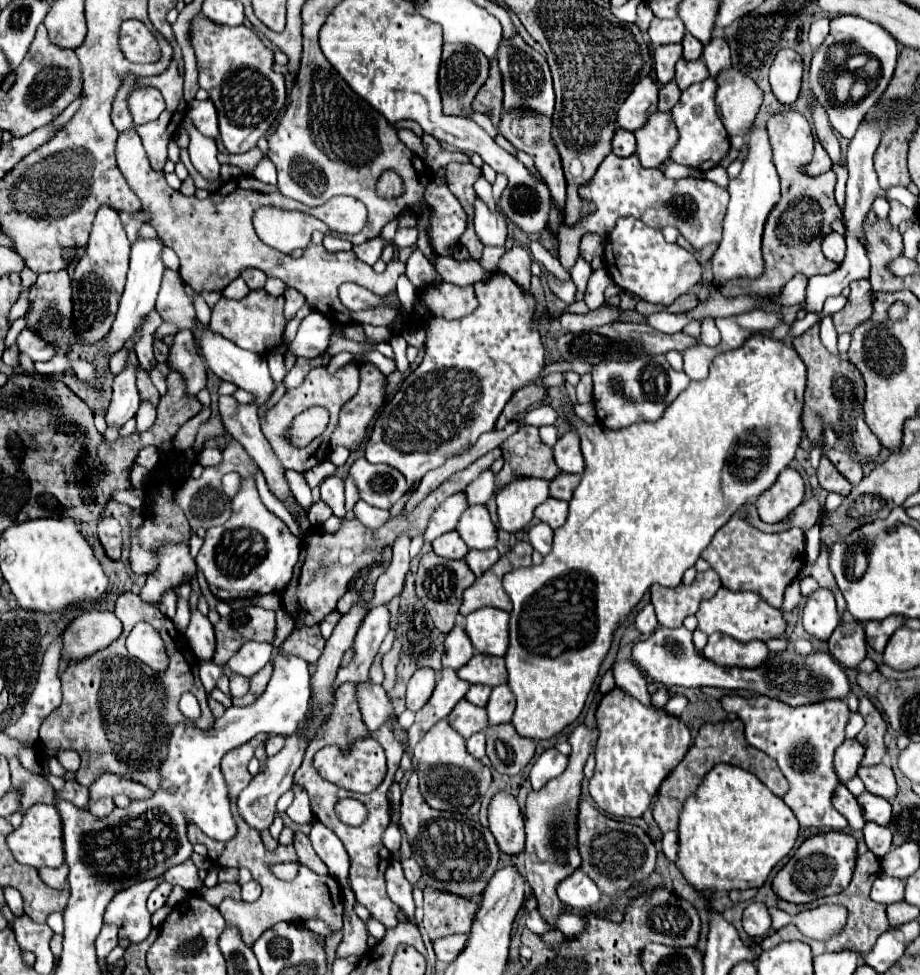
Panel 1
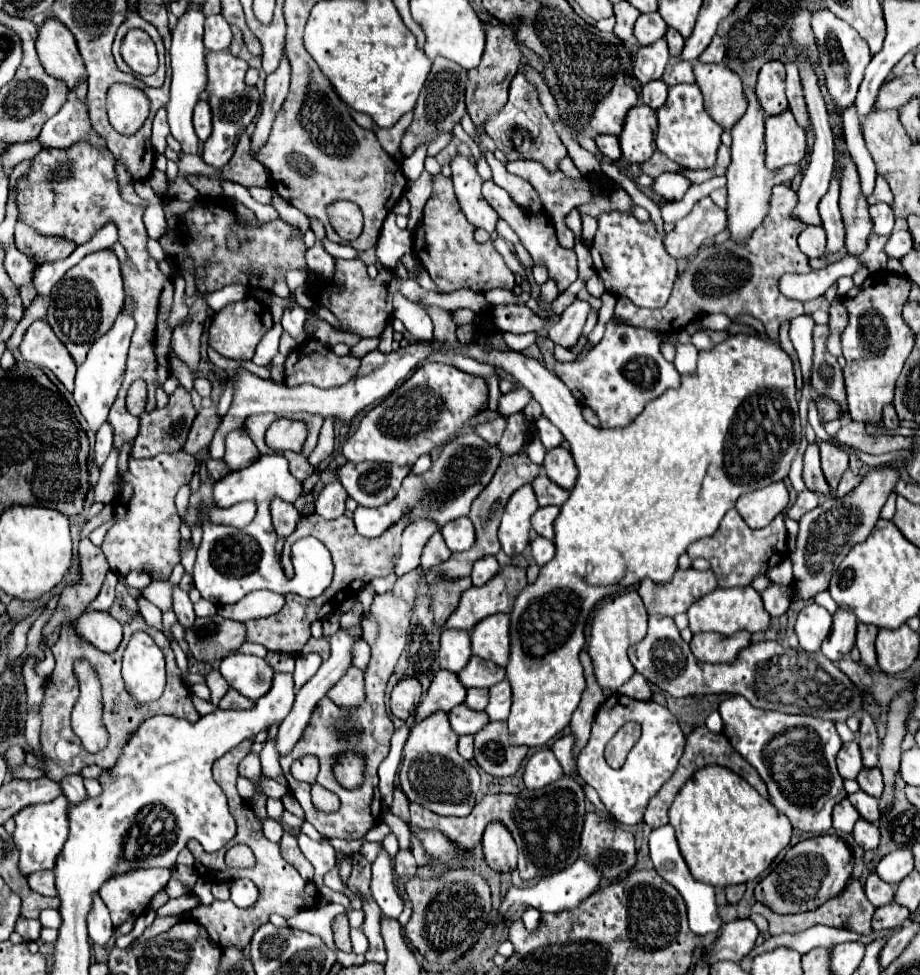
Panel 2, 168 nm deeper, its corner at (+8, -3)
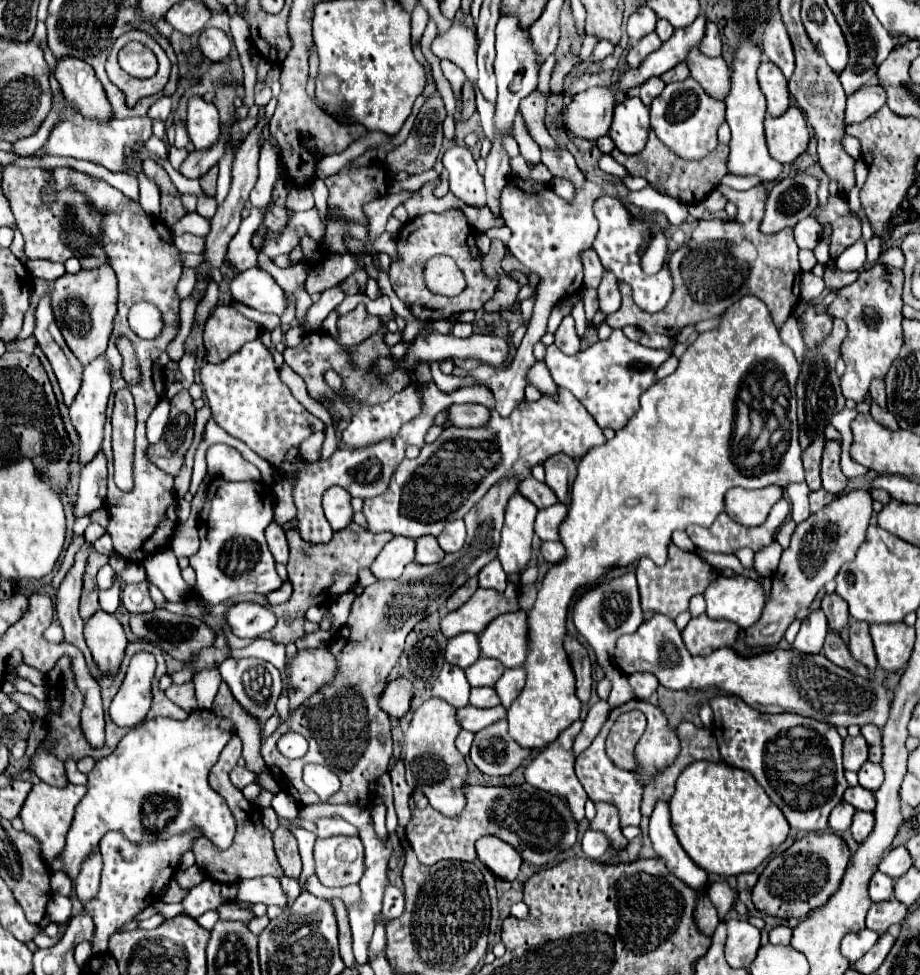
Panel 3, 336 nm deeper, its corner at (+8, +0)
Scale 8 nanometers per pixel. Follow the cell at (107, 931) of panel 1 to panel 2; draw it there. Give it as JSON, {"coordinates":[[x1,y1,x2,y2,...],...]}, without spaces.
{"coordinates":[[98,893,92,897,94,897,92,899,92,911,88,913,88,935,94,943,106,945,114,933,110,913,108,913,108,909,106,909,106,905]]}

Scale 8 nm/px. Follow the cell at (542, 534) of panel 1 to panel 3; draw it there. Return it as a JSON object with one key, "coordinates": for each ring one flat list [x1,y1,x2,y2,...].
{"coordinates":[[542,542,540,552,542,552,546,562,554,564,554,562,558,562,564,556,564,546,560,542]]}

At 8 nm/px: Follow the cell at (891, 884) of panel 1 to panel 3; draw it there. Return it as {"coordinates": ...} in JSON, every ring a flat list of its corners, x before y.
{"coordinates":[[874,872,870,878,870,898,872,902,890,900,894,894,894,880,882,872]]}

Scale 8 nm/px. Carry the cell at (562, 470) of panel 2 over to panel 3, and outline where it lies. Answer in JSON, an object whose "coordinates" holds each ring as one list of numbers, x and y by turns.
{"coordinates":[[554,454,544,462,546,484,554,490,560,502,570,504,570,484,576,476,576,462,566,454]]}

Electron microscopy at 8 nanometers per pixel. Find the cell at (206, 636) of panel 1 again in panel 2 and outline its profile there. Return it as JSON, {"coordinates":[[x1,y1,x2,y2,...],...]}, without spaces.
{"coordinates":[[178,585,172,587,172,609,174,609,180,625,190,627,194,623,196,615,194,615,194,609,192,609,192,601,190,601,188,593,182,591]]}

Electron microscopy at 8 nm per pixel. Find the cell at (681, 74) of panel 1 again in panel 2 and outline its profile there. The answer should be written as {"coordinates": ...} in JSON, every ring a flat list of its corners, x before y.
{"coordinates":[[670,59,662,81,666,85,678,85,678,83,694,83,694,73,692,73,692,63,690,61,680,61,680,59]]}

